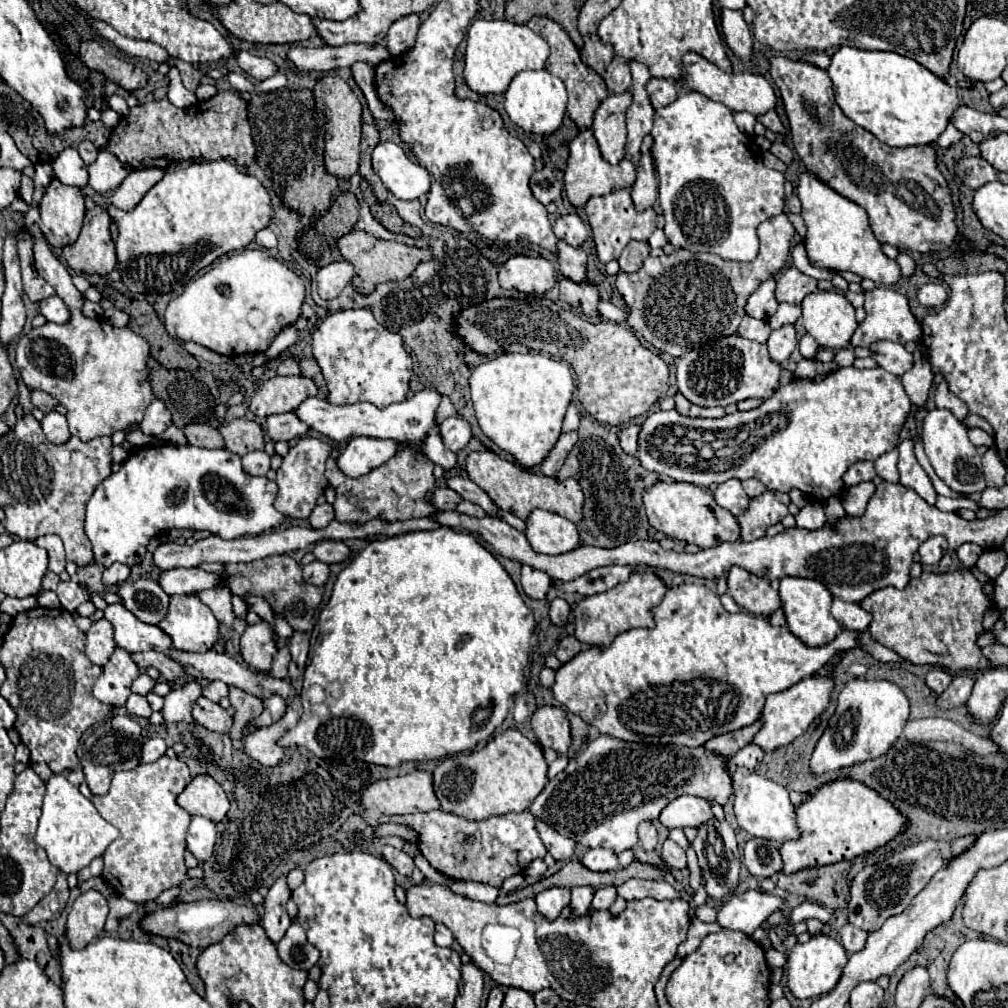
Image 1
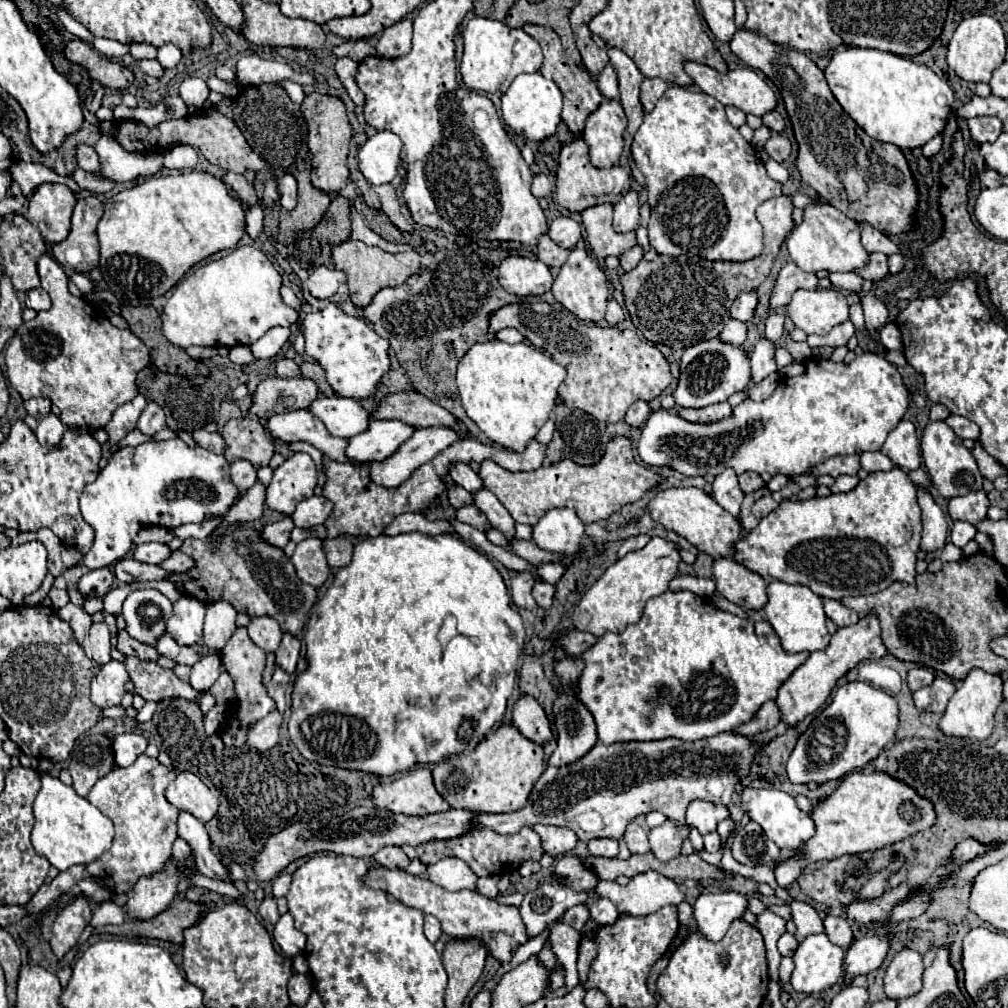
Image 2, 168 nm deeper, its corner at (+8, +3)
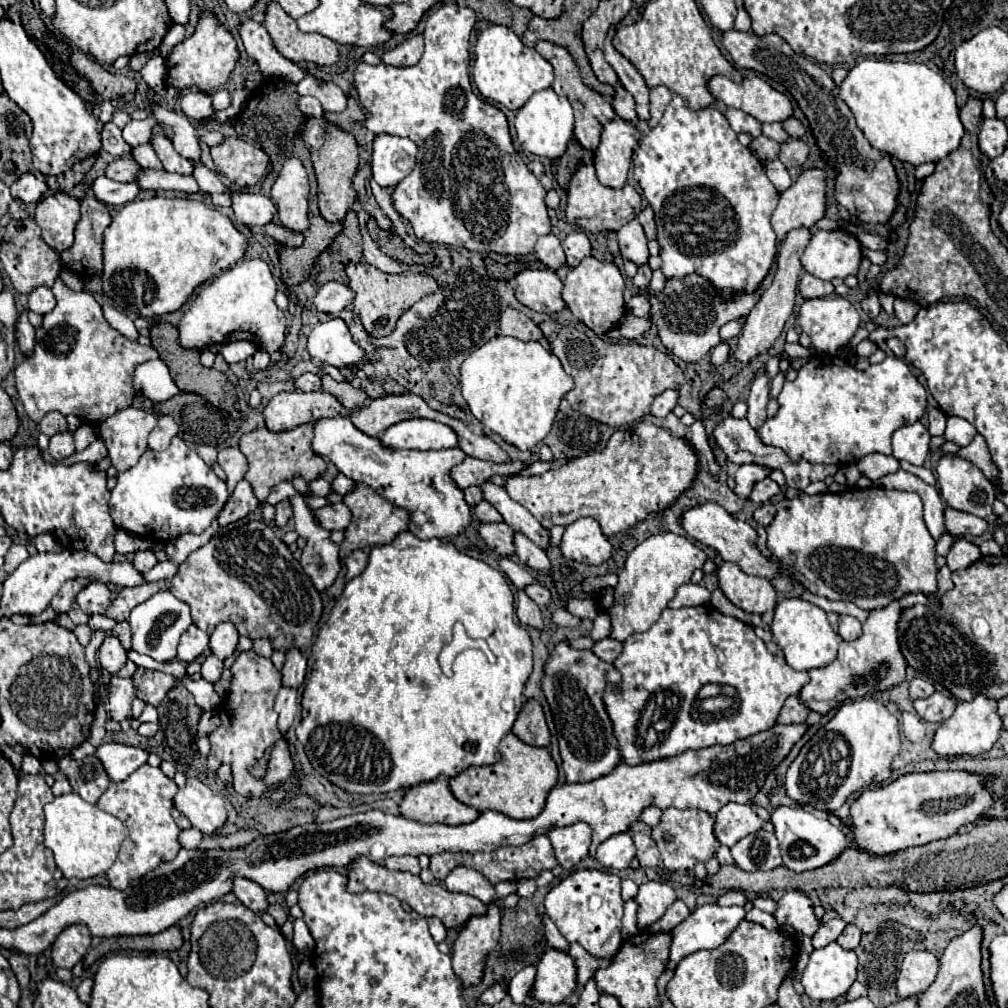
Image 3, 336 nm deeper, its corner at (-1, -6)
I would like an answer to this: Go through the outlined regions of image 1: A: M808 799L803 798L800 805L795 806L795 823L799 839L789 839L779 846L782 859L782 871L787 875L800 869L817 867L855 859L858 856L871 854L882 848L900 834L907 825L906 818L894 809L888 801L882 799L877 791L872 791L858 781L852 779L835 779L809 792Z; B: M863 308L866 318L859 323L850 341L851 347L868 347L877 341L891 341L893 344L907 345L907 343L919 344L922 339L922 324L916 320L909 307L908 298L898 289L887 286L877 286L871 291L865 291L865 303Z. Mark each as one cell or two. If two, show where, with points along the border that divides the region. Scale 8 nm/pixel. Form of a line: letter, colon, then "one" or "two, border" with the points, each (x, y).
A: one
B: one

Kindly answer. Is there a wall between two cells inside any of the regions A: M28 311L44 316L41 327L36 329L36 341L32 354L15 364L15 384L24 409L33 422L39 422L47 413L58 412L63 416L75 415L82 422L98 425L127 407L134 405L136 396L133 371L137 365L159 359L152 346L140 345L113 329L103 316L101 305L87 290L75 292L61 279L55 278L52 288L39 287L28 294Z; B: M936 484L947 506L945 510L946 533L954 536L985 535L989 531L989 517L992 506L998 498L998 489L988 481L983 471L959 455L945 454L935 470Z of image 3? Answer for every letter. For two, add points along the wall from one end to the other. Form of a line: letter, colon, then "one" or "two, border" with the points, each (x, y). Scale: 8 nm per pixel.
A: two, border (52, 288), (51, 291), (55, 297), (55, 303), (52, 309), (43, 315)
B: two, border (947, 507), (970, 512), (985, 518)

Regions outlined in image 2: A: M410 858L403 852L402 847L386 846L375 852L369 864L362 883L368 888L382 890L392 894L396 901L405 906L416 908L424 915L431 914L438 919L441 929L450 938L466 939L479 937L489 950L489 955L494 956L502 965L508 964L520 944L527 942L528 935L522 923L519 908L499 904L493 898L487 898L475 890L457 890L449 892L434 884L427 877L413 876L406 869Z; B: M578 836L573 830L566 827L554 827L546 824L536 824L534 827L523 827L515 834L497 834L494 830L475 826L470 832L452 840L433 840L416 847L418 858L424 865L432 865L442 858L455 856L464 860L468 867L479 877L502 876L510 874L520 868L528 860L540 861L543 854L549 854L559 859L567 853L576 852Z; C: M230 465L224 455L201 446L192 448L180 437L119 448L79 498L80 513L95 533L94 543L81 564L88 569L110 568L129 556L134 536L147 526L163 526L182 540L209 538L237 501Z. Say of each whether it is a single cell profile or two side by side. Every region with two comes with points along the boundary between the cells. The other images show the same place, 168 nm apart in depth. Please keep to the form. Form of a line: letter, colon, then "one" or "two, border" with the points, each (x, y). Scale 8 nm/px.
A: two, border (373, 863), (389, 868), (398, 867), (405, 869)
B: two, border (533, 827), (533, 831), (540, 840), (541, 848), (545, 852)
C: two, border (223, 516), (219, 514), (201, 521), (183, 523), (171, 531)

